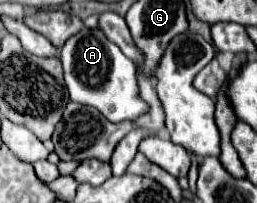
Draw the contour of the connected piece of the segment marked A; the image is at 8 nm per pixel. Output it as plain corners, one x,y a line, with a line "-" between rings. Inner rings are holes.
84,28
82,34
70,38
70,42
66,42
66,46
60,50
60,60
72,102
94,106
110,122
136,122
142,114
148,112
148,104
138,94
134,62
126,58
122,50
118,50
118,46
112,44
100,30

